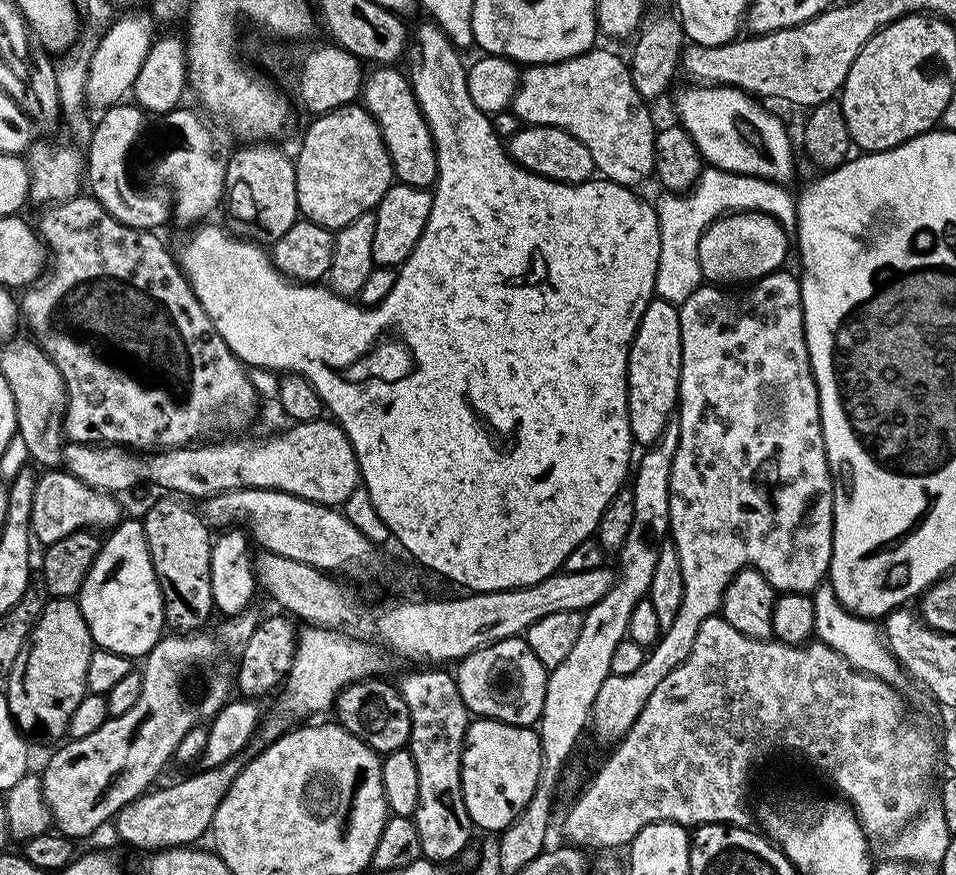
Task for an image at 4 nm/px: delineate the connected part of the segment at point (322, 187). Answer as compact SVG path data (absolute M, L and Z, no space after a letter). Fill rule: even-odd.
M353 102L347 104L345 108L335 108L333 112L325 112L323 114L317 115L316 120L308 128L308 133L304 136L304 148L308 151L308 156L295 157L296 162L296 185L298 186L298 202L300 203L300 216L305 220L313 220L316 224L321 224L322 227L329 230L339 230L347 226L350 222L354 222L356 216L360 216L365 210L375 209L376 205L379 204L380 200L388 192L390 184L389 181L384 181L380 176L371 176L370 173L364 172L364 168L372 168L375 164L389 163L388 151L384 149L383 146L376 146L376 148L371 148L368 144L379 145L381 143L380 138L380 127L376 124L376 120L372 117L365 108L363 108L359 103Z

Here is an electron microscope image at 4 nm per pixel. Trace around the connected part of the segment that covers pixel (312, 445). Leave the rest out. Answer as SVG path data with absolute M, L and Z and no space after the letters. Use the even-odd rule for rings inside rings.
M328 418L288 427L262 442L232 440L232 490L274 489L320 505L341 507L361 483L357 456L345 432Z

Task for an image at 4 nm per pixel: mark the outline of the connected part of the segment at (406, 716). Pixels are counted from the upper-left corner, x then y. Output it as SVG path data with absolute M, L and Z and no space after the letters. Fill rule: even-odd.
M384 678L345 683L344 689L336 695L334 720L347 732L354 734L354 738L358 738L363 744L369 744L377 754L387 754L399 748L407 748L412 723L410 710L406 710L406 702L399 687L380 679Z

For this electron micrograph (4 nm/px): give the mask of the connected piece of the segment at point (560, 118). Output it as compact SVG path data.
M600 47L556 64L525 67L512 95L510 111L525 125L554 126L574 134L590 150L596 172L603 179L635 189L636 184L653 175L658 128L652 125L649 105L634 86L629 65Z

